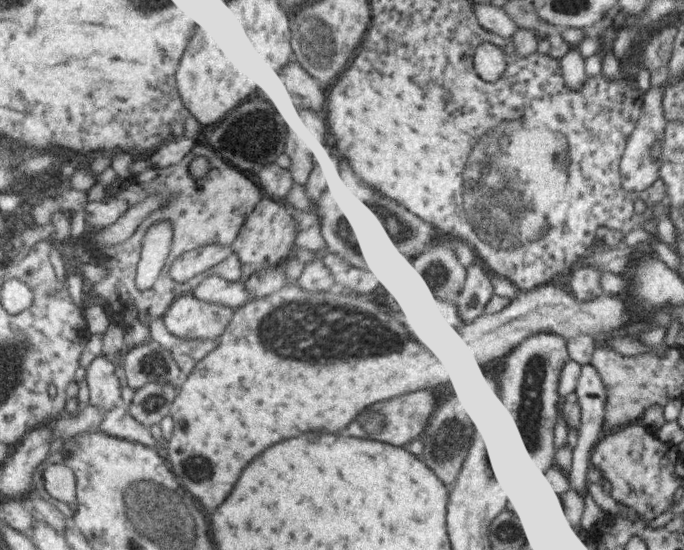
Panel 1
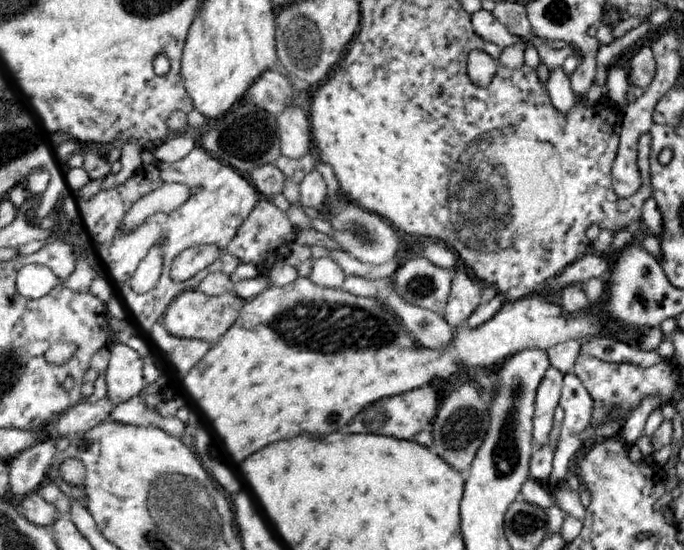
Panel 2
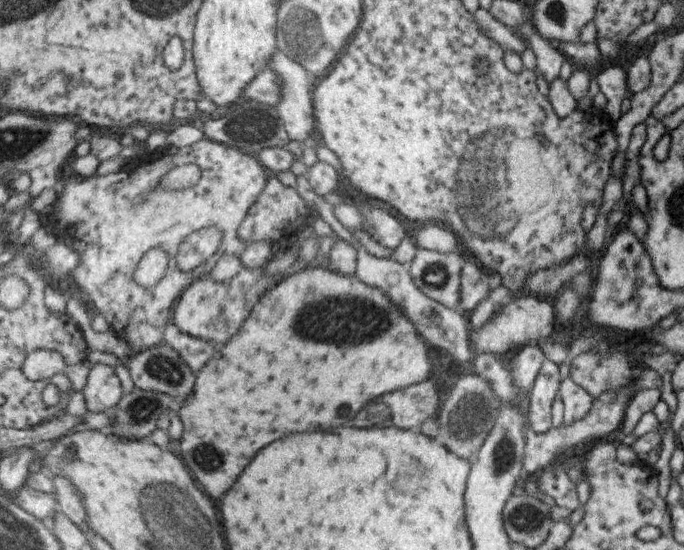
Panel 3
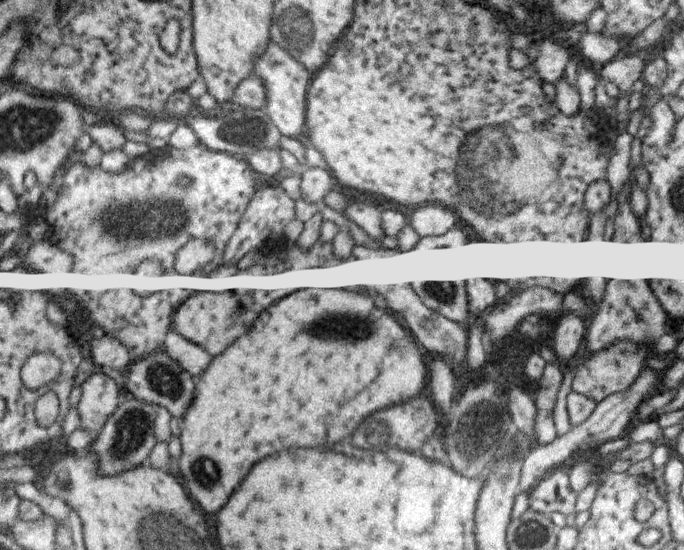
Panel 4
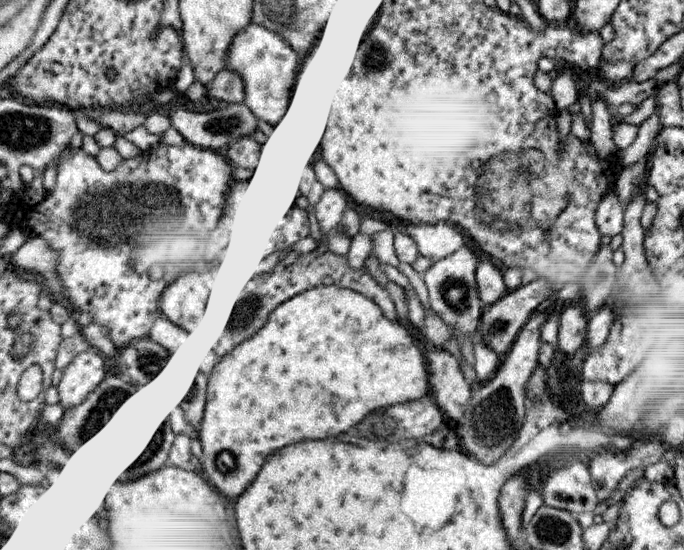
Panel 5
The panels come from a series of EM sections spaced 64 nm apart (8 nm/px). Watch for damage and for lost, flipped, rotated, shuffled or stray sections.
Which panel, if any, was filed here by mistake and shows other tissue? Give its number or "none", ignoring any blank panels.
none

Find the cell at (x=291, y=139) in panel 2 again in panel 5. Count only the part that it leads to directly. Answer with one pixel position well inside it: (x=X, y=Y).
(x=267, y=61)

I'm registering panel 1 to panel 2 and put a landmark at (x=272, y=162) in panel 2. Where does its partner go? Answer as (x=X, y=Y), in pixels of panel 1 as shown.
(x=275, y=160)

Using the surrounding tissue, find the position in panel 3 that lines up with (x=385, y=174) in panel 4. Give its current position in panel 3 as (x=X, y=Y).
(x=390, y=181)

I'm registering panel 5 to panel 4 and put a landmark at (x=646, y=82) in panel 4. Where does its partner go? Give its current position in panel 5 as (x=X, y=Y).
(x=657, y=103)

